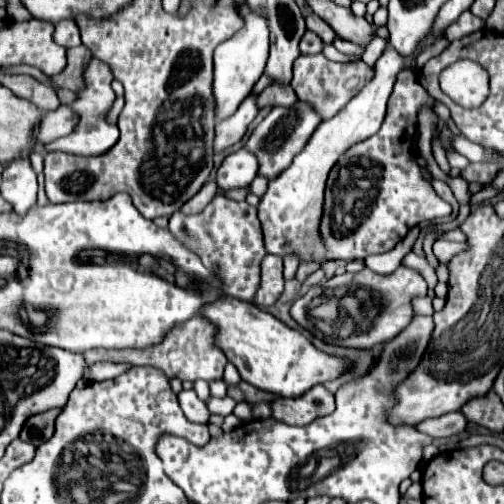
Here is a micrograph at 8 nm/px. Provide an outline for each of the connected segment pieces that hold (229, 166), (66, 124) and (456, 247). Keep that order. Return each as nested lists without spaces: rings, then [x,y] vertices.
[[[243,147],[225,157],[221,167],[217,169],[217,185],[223,191],[235,189],[235,187],[247,187],[255,179],[257,169],[259,169],[259,163],[255,155],[251,155],[251,151]]]
[[[61,105],[59,109],[49,111],[37,129],[39,143],[51,143],[59,137],[69,135],[75,129],[75,123],[79,123],[79,117],[75,115],[71,105]]]
[[[435,241],[433,245],[437,245],[435,255],[439,261],[449,261],[455,253],[467,249],[467,243],[455,243],[455,241]]]

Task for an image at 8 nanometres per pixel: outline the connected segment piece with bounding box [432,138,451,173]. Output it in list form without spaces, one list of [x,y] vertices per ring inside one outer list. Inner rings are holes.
[[[437,138],[432,142],[432,151],[433,151],[434,159],[436,160],[440,169],[445,173],[448,173],[451,167],[448,163],[448,160],[446,158],[446,152],[442,147],[439,138]]]

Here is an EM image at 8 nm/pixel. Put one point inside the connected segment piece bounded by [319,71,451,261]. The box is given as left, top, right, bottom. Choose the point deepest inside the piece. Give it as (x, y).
(375, 194)

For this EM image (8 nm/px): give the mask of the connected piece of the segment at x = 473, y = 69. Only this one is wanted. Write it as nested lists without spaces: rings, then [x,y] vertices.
[[[459,61],[441,73],[441,89],[463,107],[479,107],[489,95],[489,75],[473,61]]]

